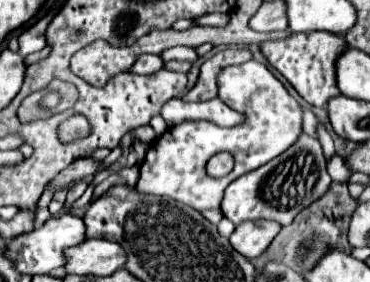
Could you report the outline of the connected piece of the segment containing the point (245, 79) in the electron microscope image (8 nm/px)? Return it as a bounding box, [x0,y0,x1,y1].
[137,61,301,211]

